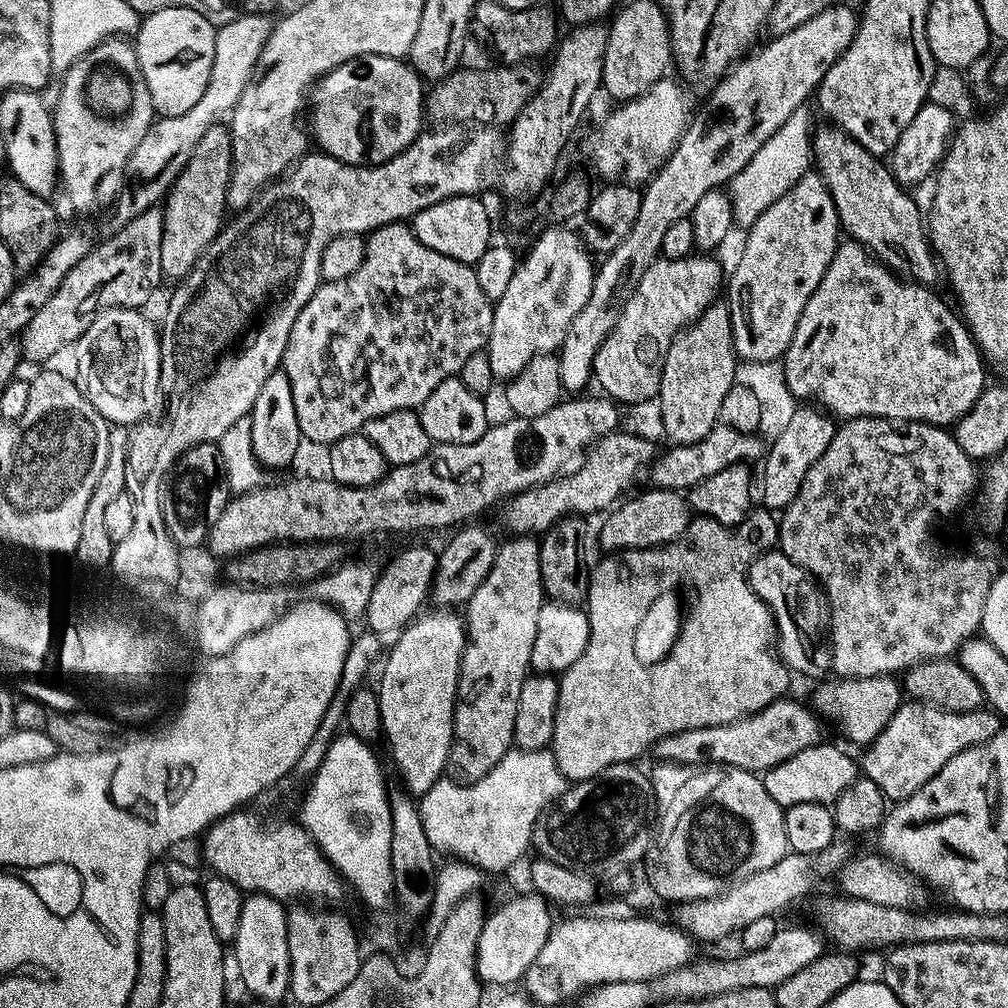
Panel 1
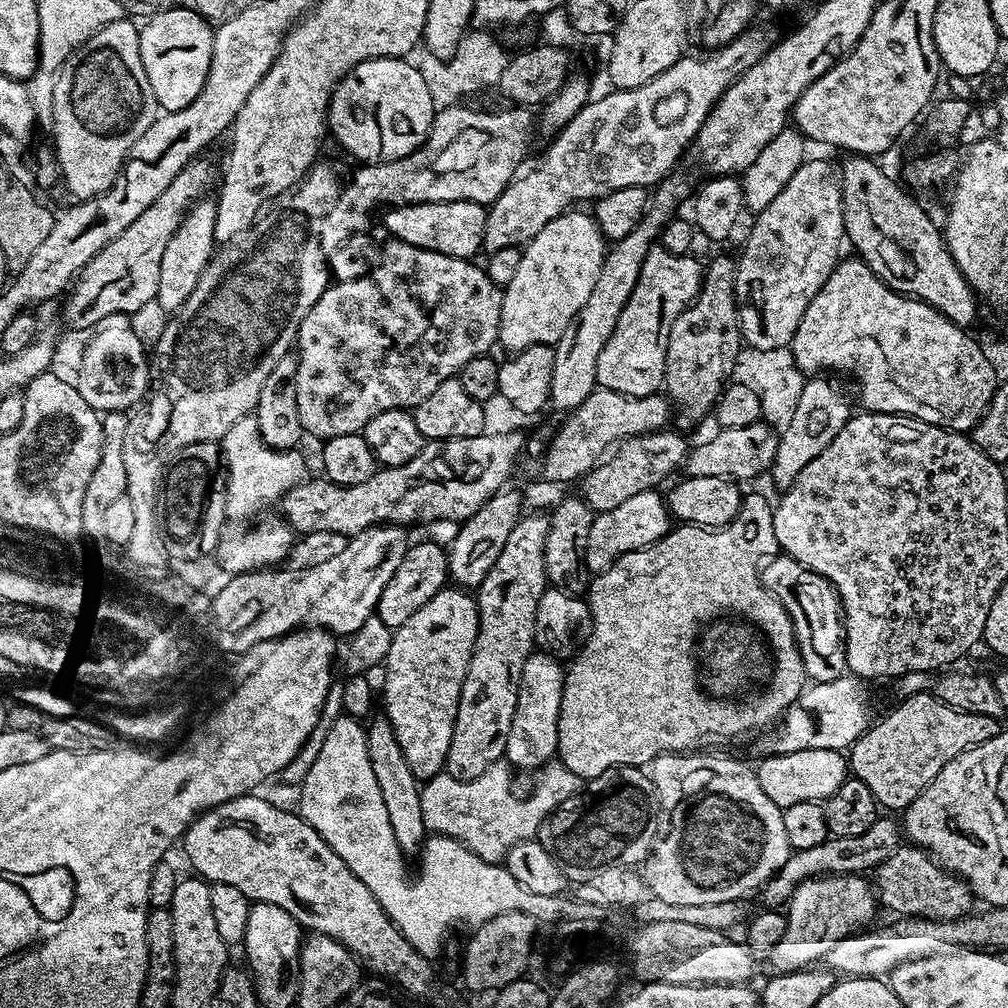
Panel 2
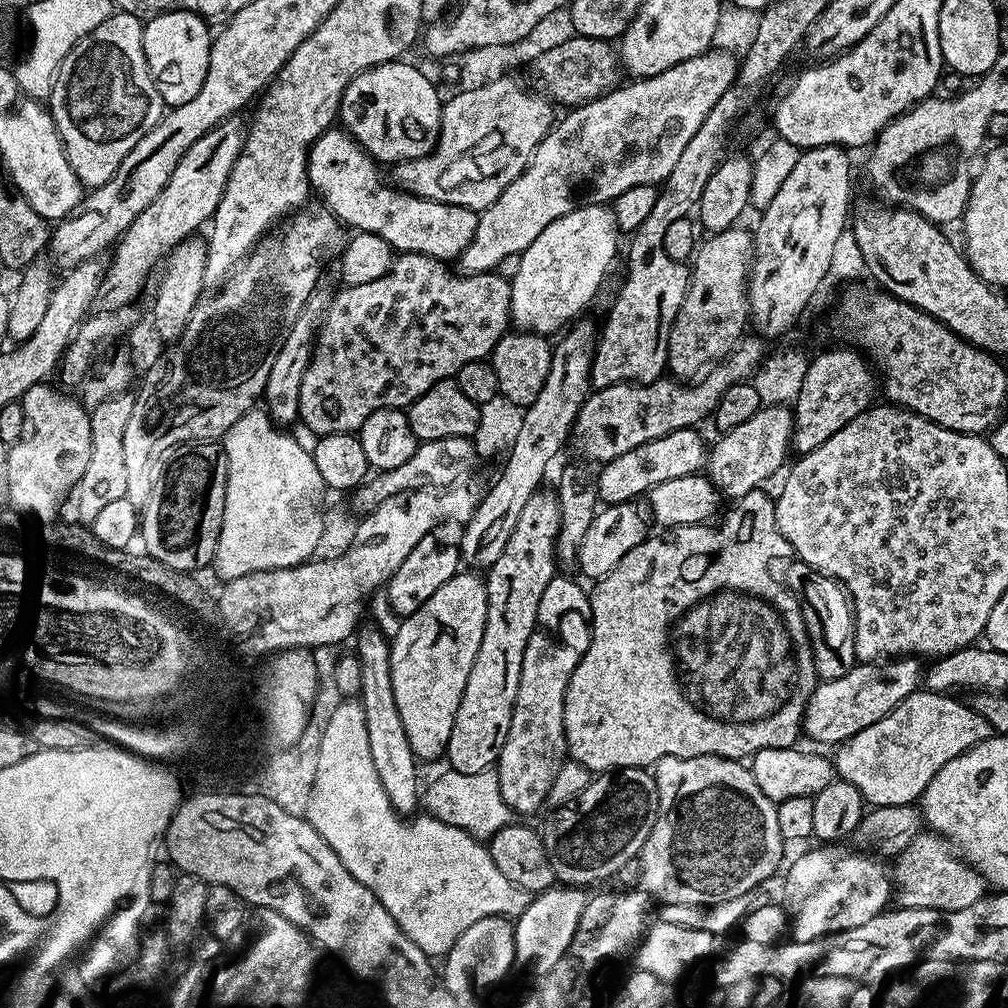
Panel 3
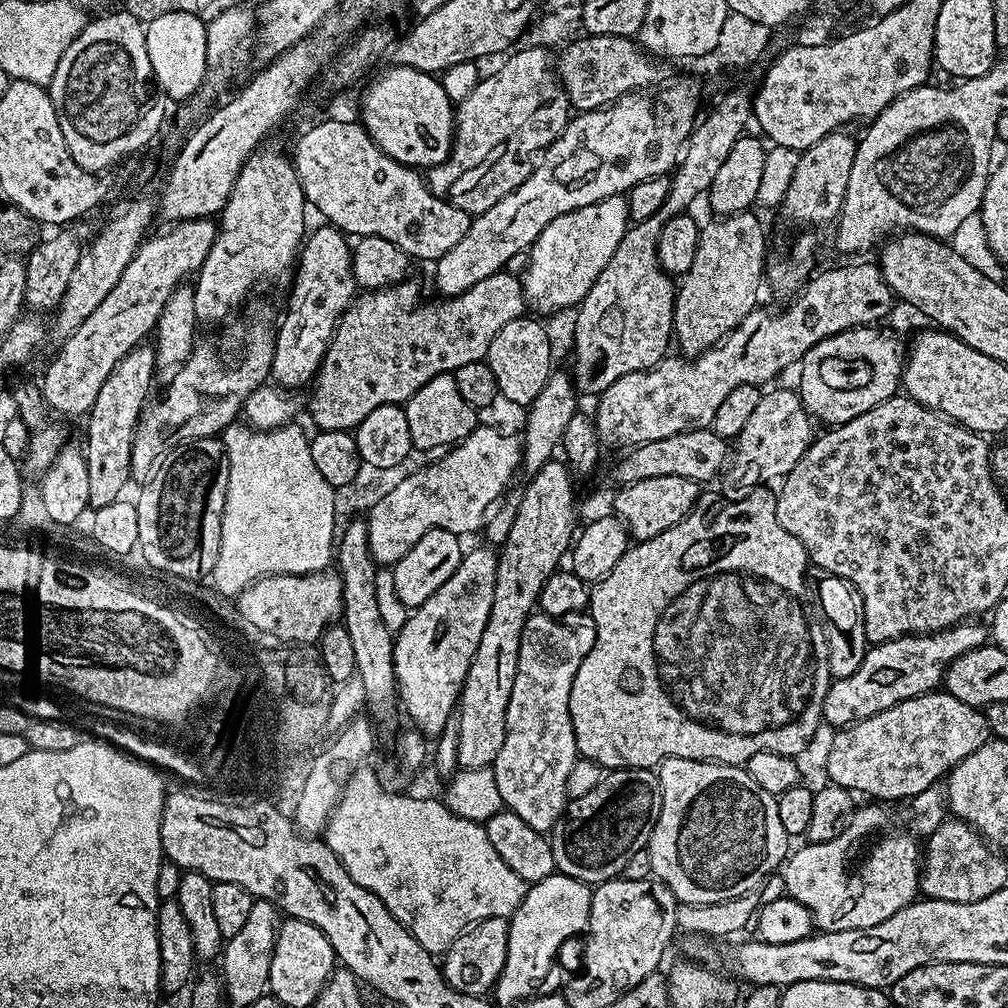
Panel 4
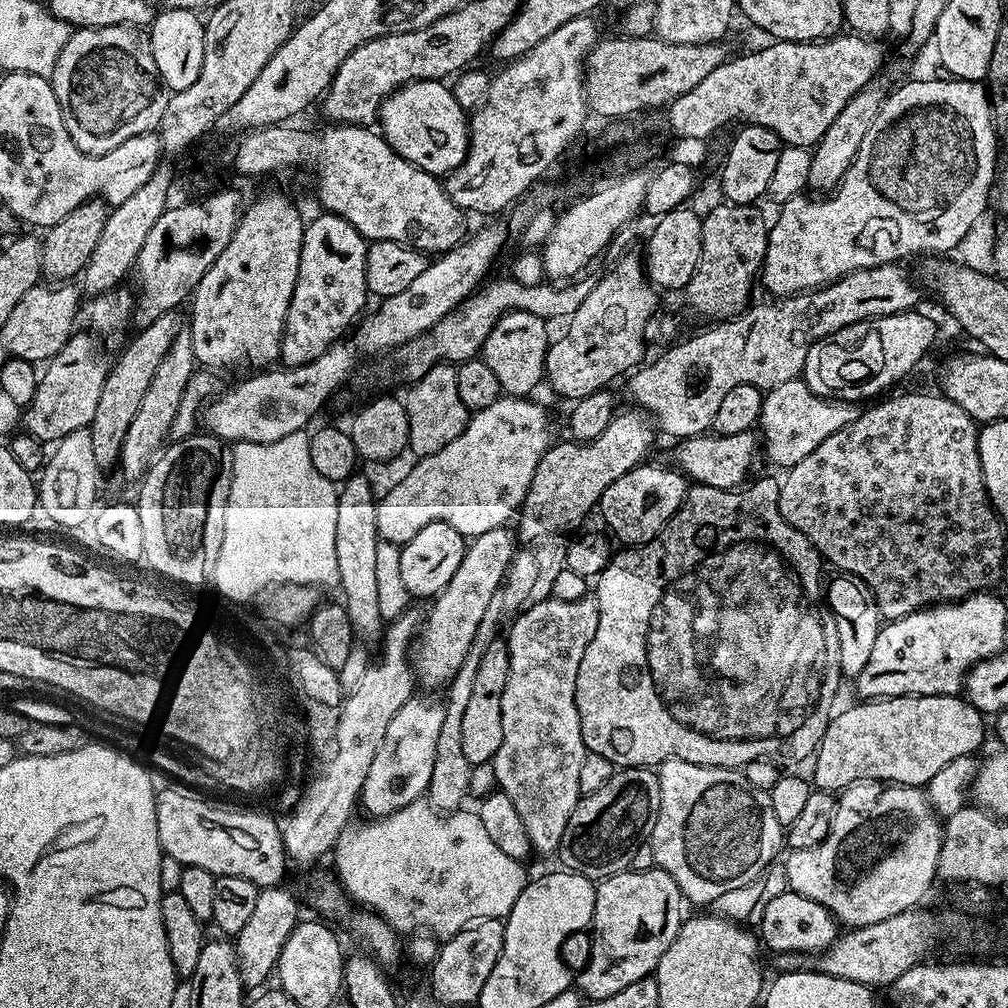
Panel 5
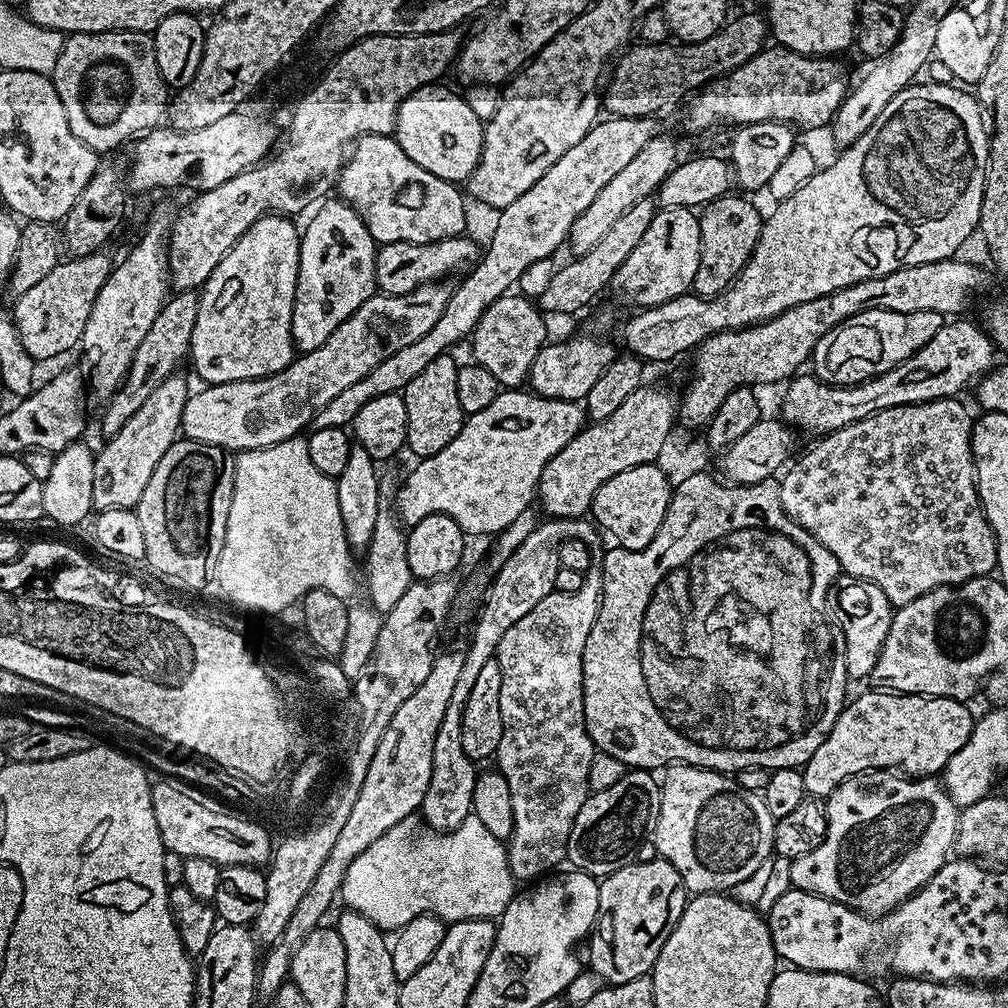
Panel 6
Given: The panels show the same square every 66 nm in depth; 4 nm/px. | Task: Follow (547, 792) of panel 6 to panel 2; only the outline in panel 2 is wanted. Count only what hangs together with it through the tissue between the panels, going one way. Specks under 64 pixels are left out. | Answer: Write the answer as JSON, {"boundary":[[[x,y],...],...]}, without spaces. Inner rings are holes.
{"boundary":[[[543,650],[533,651],[522,666],[522,678],[518,686],[518,706],[514,710],[514,722],[510,722],[510,734],[504,756],[513,769],[539,770],[557,755],[558,714],[562,706],[565,665],[559,664],[555,655]]]}

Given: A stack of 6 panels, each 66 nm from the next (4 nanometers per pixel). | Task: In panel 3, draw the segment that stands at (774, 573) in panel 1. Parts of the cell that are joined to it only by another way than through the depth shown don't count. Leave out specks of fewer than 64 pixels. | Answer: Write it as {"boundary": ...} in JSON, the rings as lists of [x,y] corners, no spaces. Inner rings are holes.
{"boundary":[[[792,562],[787,565],[788,573],[782,576],[783,583],[798,597],[808,636],[812,639],[812,657],[816,675],[821,681],[832,680],[856,667],[856,647],[854,646],[854,622],[850,597],[841,585],[821,572],[812,571],[808,564]]]}

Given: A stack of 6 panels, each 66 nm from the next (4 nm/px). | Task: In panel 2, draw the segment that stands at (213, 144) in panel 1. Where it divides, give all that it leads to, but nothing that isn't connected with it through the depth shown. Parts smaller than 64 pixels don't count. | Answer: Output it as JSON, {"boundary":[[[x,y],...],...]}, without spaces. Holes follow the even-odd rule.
{"boundary":[[[205,198],[196,201],[187,209],[178,226],[174,230],[170,242],[166,242],[166,251],[162,254],[162,267],[158,269],[157,300],[168,314],[175,312],[182,306],[186,298],[190,296],[194,287],[198,286],[198,278],[202,278],[202,270],[206,270],[208,261],[217,247],[218,241],[214,234],[214,222],[216,221],[216,201]]]}

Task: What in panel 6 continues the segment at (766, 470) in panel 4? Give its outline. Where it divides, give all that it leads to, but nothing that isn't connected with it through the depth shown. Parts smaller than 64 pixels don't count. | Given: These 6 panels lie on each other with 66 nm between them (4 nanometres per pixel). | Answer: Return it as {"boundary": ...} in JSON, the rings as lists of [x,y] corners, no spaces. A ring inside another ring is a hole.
{"boundary":[[[968,318],[946,322],[938,330],[938,334],[934,334],[934,338],[930,338],[930,342],[922,346],[922,350],[906,358],[906,362],[861,384],[823,384],[812,374],[791,377],[786,384],[788,389],[784,392],[783,423],[797,429],[800,427],[804,432],[813,432],[813,437],[820,438],[829,432],[842,430],[862,418],[875,416],[887,408],[959,397],[959,392],[967,384],[975,385],[992,371],[997,363],[996,356],[998,357],[998,349],[983,327],[964,319]]]}

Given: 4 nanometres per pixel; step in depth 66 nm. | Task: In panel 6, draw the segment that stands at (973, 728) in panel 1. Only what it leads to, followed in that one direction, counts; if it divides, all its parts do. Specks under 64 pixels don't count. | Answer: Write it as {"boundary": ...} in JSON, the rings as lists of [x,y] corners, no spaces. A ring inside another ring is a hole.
{"boundary":[[[871,691],[845,703],[826,742],[804,764],[802,771],[809,797],[826,798],[843,780],[873,770],[903,770],[912,778],[932,778],[943,773],[950,758],[966,746],[974,715],[965,701]]]}

